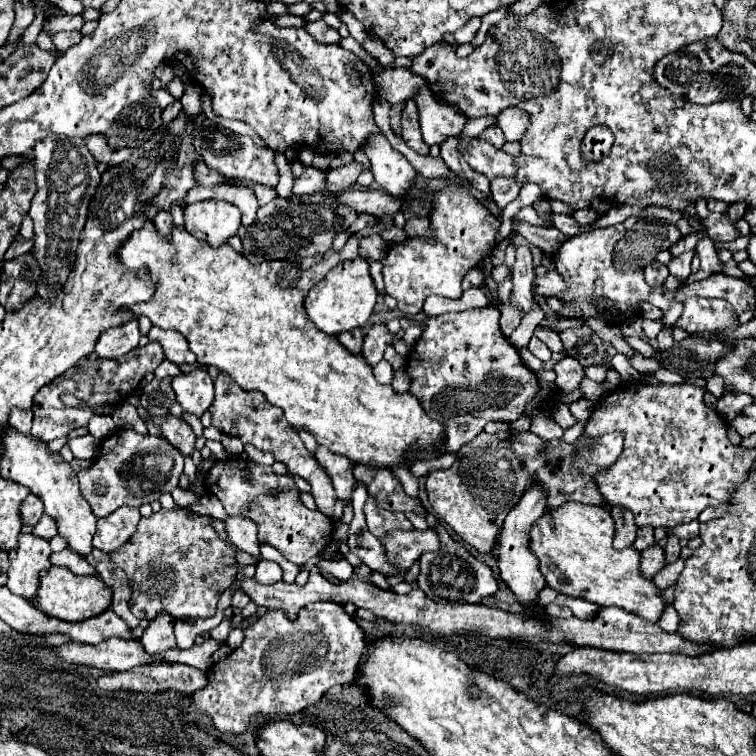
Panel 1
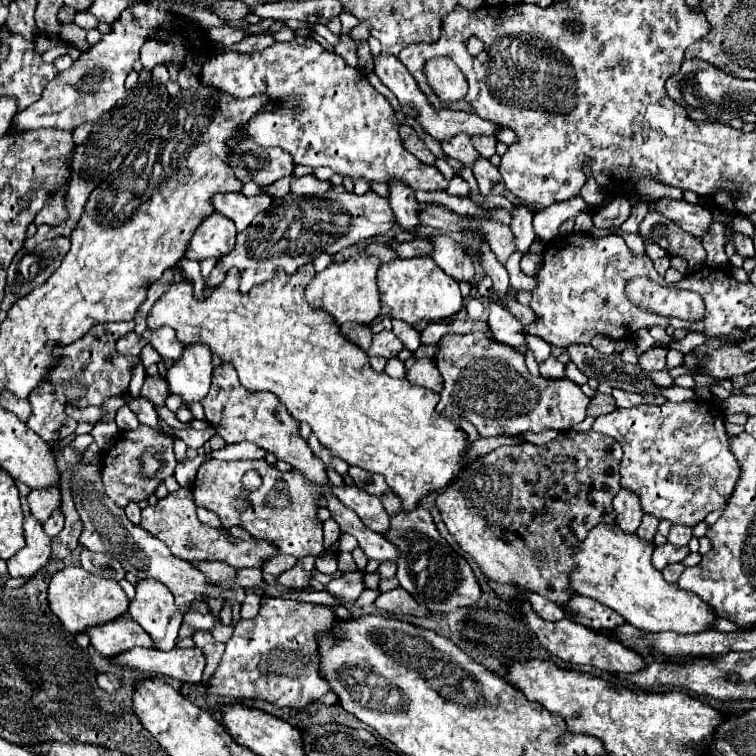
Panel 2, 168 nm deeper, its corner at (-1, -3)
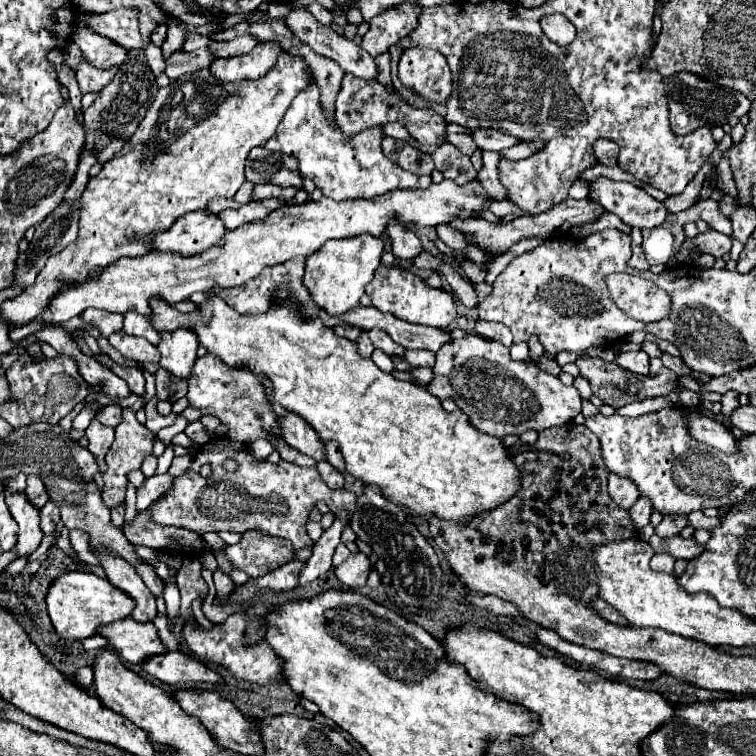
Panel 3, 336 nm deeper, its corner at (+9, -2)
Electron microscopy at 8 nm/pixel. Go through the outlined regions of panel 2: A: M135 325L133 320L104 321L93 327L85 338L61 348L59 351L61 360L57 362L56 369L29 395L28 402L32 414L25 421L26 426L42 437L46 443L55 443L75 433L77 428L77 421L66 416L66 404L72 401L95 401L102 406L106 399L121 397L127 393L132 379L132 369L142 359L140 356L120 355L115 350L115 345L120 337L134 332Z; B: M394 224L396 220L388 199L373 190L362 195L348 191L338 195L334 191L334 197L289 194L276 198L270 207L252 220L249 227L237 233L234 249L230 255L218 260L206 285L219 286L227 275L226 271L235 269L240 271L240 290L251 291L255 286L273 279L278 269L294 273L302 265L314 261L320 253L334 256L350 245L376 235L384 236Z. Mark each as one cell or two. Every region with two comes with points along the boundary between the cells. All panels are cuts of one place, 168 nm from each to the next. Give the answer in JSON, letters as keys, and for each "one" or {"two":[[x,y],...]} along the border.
{"A":"one","B":"one"}

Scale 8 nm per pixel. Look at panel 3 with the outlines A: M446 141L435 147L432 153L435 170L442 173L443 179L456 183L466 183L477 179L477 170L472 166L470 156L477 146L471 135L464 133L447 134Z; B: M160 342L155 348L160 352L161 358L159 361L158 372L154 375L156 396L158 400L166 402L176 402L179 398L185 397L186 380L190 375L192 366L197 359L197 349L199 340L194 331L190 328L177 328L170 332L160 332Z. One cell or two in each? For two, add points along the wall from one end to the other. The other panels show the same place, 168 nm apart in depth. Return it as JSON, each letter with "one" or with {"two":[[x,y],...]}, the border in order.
{"A":{"two":[[446,141],[452,143],[469,157]]},"B":{"two":[[159,366],[162,365],[173,375],[186,379]]}}

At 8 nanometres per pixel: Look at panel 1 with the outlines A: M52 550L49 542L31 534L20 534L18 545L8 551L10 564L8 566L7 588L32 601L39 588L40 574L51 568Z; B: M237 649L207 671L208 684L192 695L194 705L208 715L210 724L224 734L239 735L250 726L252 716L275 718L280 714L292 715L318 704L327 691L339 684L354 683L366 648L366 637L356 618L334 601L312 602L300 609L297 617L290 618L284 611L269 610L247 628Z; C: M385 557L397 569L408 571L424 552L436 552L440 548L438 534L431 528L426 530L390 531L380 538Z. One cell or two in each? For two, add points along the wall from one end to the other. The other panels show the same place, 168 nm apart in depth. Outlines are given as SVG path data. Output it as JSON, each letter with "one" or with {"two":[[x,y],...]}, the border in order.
{"A":"one","B":"one","C":"one"}

